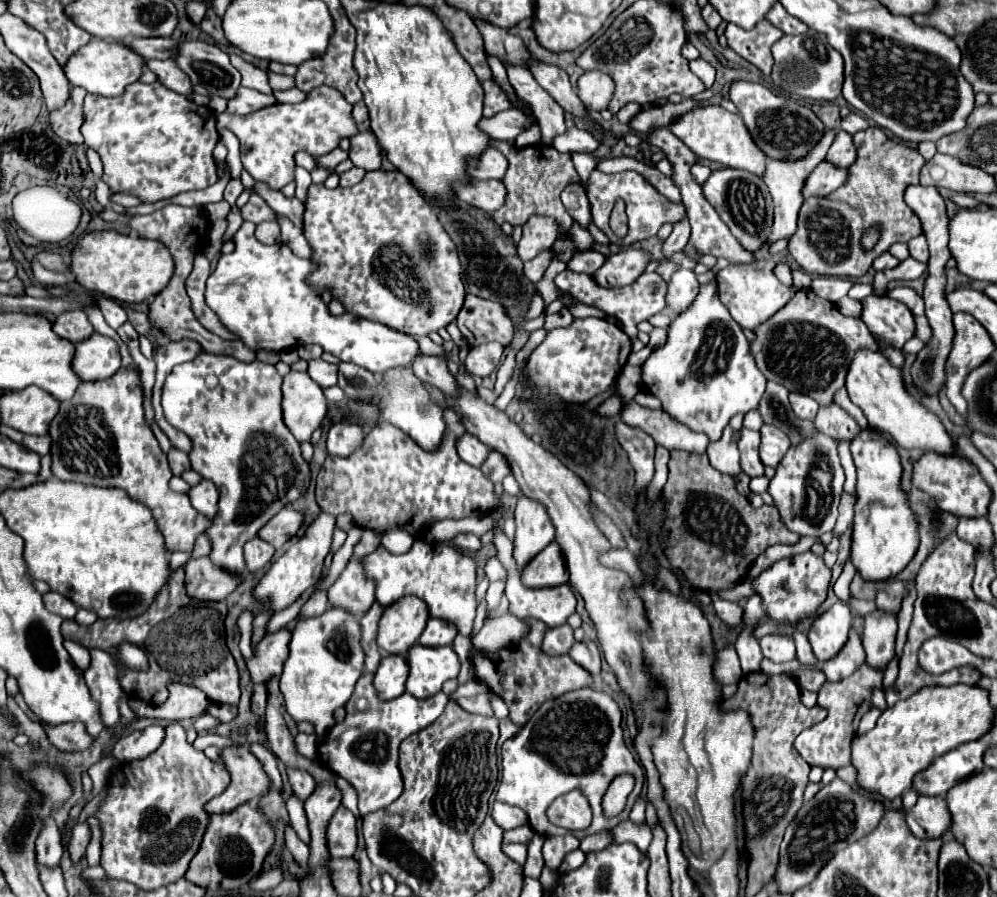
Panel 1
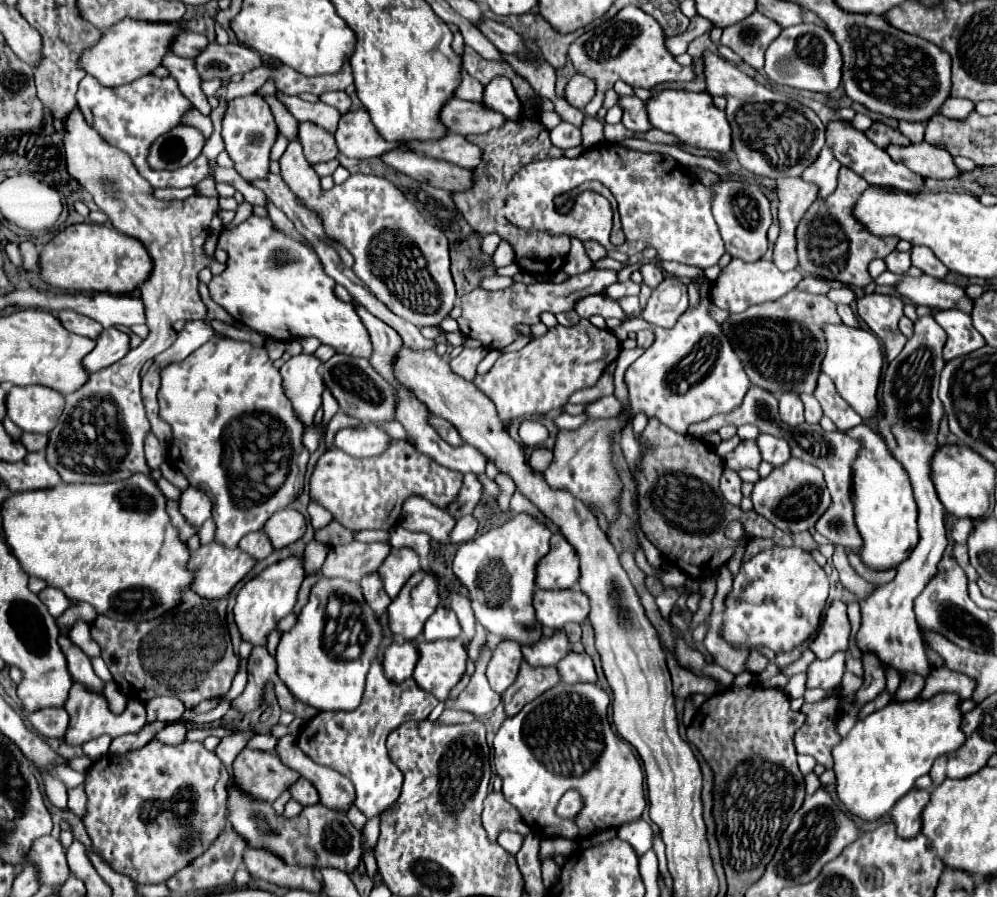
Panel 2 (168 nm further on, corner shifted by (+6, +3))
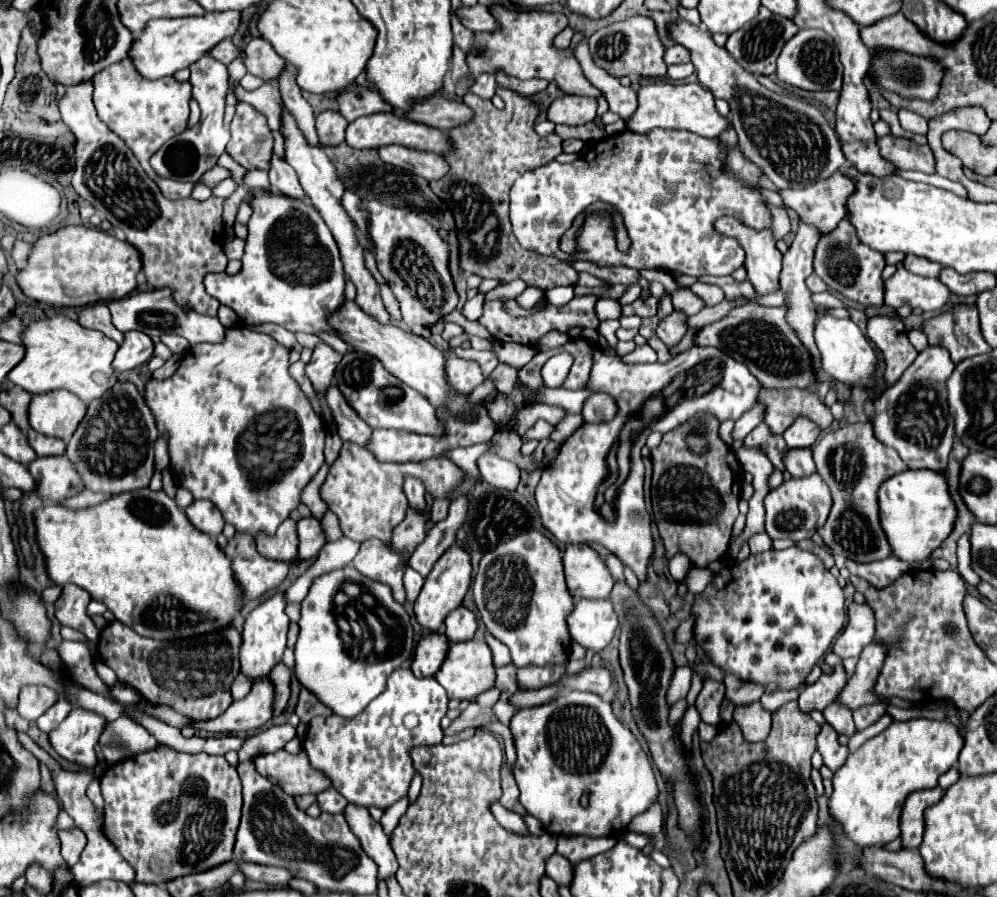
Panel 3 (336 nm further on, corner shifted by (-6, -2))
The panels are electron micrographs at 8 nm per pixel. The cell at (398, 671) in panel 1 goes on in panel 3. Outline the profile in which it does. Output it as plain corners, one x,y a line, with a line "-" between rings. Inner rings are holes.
426,632
416,650
414,650
414,660
412,660
412,672
422,678
422,676
434,676
442,662
444,662
444,656
448,654
448,648
450,648
450,642
444,634
440,632

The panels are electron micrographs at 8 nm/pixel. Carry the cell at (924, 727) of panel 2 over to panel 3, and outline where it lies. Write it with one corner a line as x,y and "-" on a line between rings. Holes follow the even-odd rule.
916,718
908,722
892,722
882,734
866,740
856,752
848,756
842,768
834,772
834,792
828,800
830,816
842,826
844,834
858,846
886,846
900,836
900,810
908,794
924,788
934,788
938,778
956,764
964,746
964,738
950,722

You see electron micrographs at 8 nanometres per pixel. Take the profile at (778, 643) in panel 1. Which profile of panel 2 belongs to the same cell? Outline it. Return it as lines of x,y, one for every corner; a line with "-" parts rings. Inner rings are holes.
752,651
750,657
748,657
748,663
746,663
746,669
748,669
750,673
762,673
762,671
766,669
766,665
768,665
768,659
766,659
762,653

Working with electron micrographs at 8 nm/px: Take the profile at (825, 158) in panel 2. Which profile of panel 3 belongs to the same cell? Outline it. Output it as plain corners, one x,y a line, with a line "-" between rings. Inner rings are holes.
838,170
828,180
820,180
802,190
782,190
784,204
792,208
802,222
818,228
826,236
846,216
844,202
854,192
854,184

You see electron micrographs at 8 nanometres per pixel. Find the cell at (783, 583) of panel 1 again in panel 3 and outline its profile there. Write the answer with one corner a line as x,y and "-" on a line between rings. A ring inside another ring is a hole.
796,546
750,554
740,564
724,566
704,592
696,594
690,612
694,616
694,642
708,654
710,664
738,676
742,682
762,684
764,692
798,690
812,666
828,652
846,620
844,594
838,580
816,554

